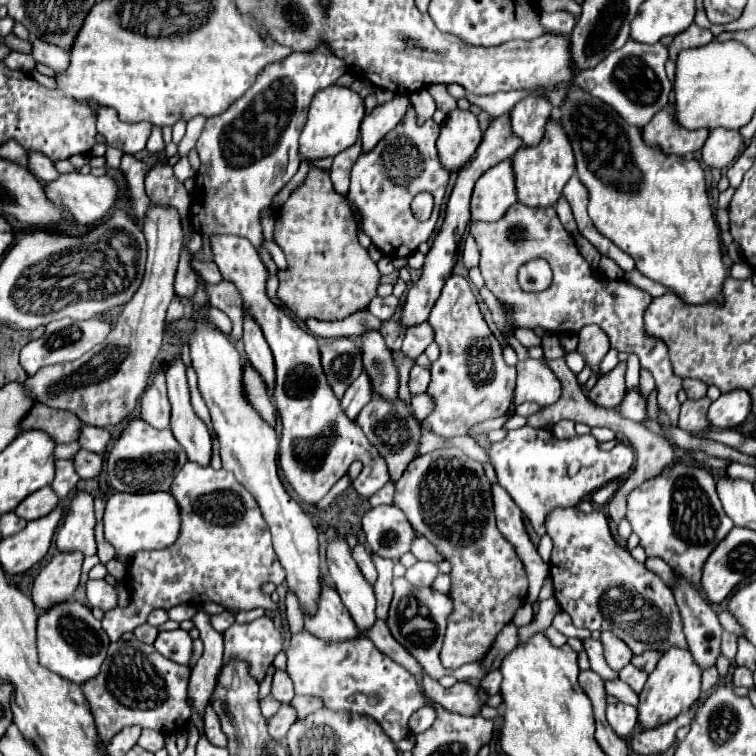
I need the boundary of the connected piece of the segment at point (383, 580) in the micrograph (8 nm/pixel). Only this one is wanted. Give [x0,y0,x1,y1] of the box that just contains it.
[374,555,394,621]

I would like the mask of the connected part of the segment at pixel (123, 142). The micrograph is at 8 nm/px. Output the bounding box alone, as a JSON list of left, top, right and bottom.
[98,107,152,153]

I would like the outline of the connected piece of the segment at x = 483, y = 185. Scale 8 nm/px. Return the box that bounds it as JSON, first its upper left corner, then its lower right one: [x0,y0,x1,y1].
[470,161,516,223]

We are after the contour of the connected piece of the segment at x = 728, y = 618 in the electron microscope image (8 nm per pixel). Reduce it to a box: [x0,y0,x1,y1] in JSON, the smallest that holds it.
[718,611,744,635]

